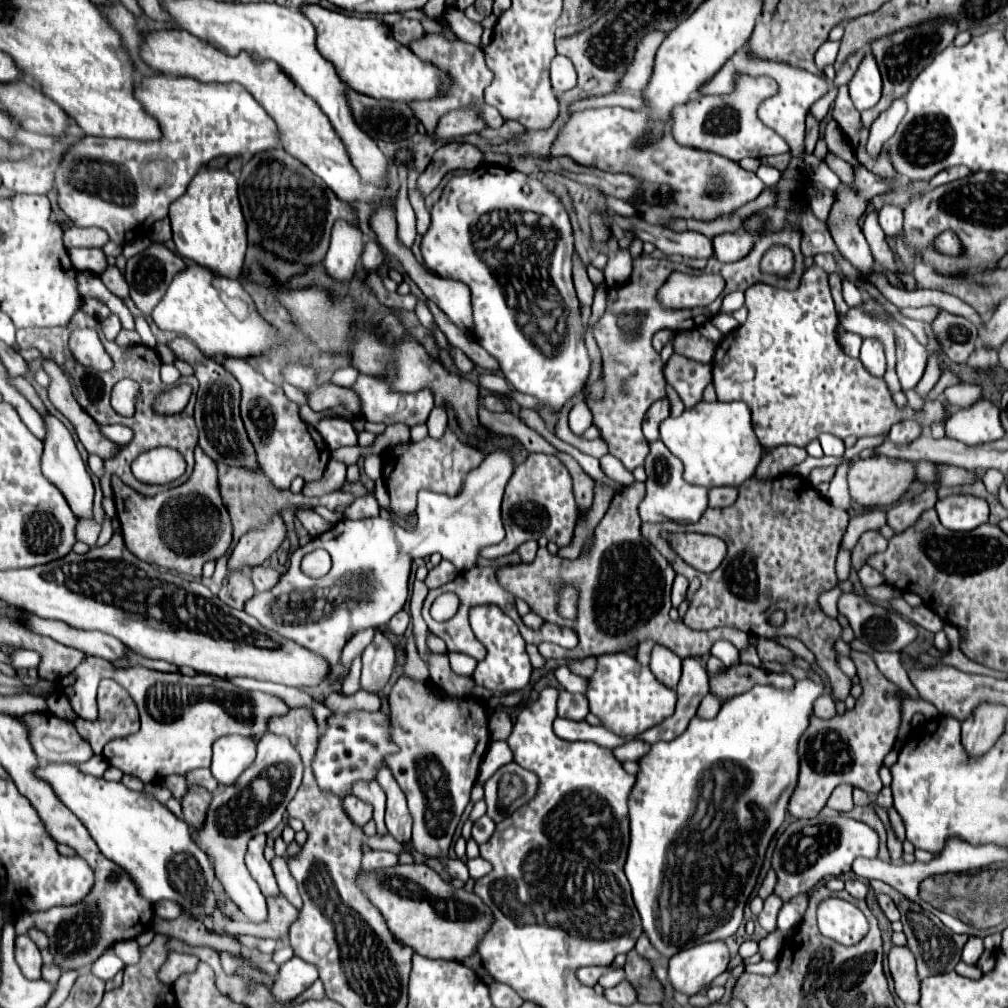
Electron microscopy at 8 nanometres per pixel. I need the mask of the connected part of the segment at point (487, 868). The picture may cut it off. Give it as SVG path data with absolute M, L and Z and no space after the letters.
M481 856L475 858L475 860L469 860L469 862L467 862L467 868L469 868L469 874L471 874L475 880L481 878L481 876L485 876L485 874L489 874L489 872L493 870L493 866L491 866L489 862L485 862Z

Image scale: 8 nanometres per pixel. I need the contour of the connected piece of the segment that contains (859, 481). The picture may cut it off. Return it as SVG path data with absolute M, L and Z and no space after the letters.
M873 456L867 460L857 460L847 474L851 502L873 508L873 506L891 506L897 502L913 482L913 464L905 460L893 460L887 456Z

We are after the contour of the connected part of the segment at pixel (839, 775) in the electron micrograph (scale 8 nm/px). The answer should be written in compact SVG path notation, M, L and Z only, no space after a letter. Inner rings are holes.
M851 652L853 662L857 664L857 674L861 678L863 694L857 700L853 710L847 710L843 716L835 716L831 720L819 720L813 716L805 736L799 744L801 756L801 772L799 784L793 792L789 802L789 814L795 818L815 818L821 808L827 804L833 788L837 784L851 784L867 794L879 794L883 782L879 778L879 770L883 766L883 758L891 752L899 726L901 726L901 706L903 706L903 690L887 680L873 658L865 652ZM833 732L837 734L839 742L845 746L847 754L835 754L833 760Z

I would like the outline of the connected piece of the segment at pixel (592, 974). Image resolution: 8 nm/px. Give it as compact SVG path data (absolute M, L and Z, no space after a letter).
M593 966L593 968L579 968L575 974L577 974L577 980L579 980L581 984L585 984L585 986L595 986L597 980L599 980L599 976L601 976L601 972L607 972L607 970L611 970L611 966L609 966L609 968Z

